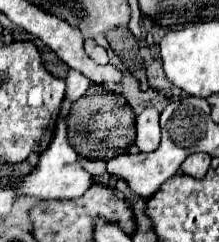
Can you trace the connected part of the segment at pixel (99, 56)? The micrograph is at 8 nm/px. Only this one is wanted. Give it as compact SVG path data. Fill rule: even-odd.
M87 40L85 42L85 52L87 52L87 56L95 64L107 64L107 52L105 52L105 48L101 48L95 40Z

